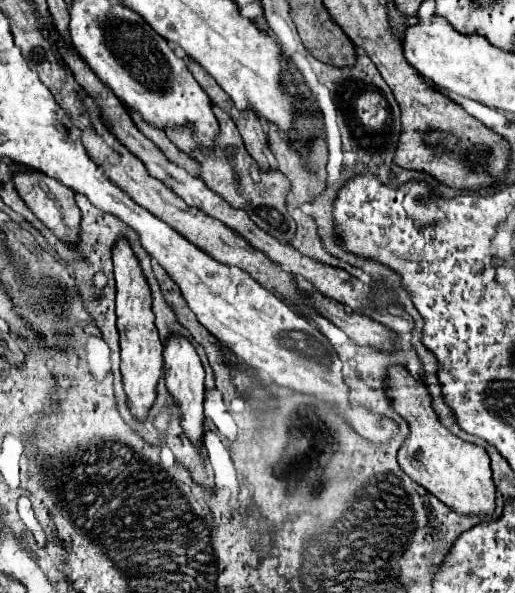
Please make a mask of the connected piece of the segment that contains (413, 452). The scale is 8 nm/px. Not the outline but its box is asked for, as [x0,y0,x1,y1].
[388,367,496,515]

